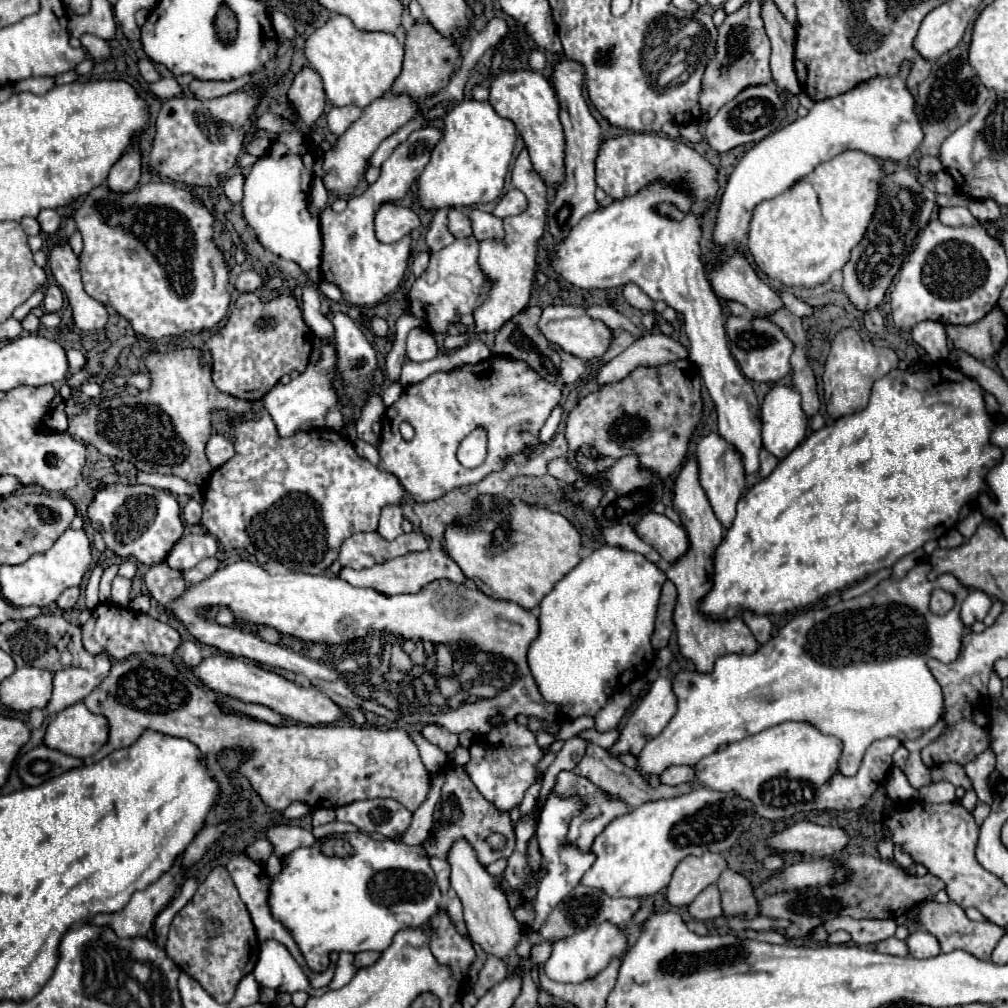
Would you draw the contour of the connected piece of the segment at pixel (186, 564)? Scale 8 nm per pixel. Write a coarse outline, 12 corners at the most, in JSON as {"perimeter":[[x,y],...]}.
{"perimeter":[[210,533],[182,535],[168,553],[172,569],[190,569],[214,557]]}

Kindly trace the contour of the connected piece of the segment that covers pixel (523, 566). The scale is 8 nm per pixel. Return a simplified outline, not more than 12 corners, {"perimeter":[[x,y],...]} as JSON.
{"perimeter":[[528,503],[448,527],[444,545],[492,599],[530,611],[580,563],[566,517]]}

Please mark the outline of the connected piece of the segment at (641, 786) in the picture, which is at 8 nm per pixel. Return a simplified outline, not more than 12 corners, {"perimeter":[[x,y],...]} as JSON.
{"perimeter":[[588,745],[578,775],[630,807],[688,793],[696,783],[652,787],[632,767]]}

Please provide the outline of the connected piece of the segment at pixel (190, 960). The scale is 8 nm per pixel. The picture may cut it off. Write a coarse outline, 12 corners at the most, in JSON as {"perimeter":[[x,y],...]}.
{"perimeter":[[226,867],[176,913],[168,957],[218,1003],[258,961]]}

